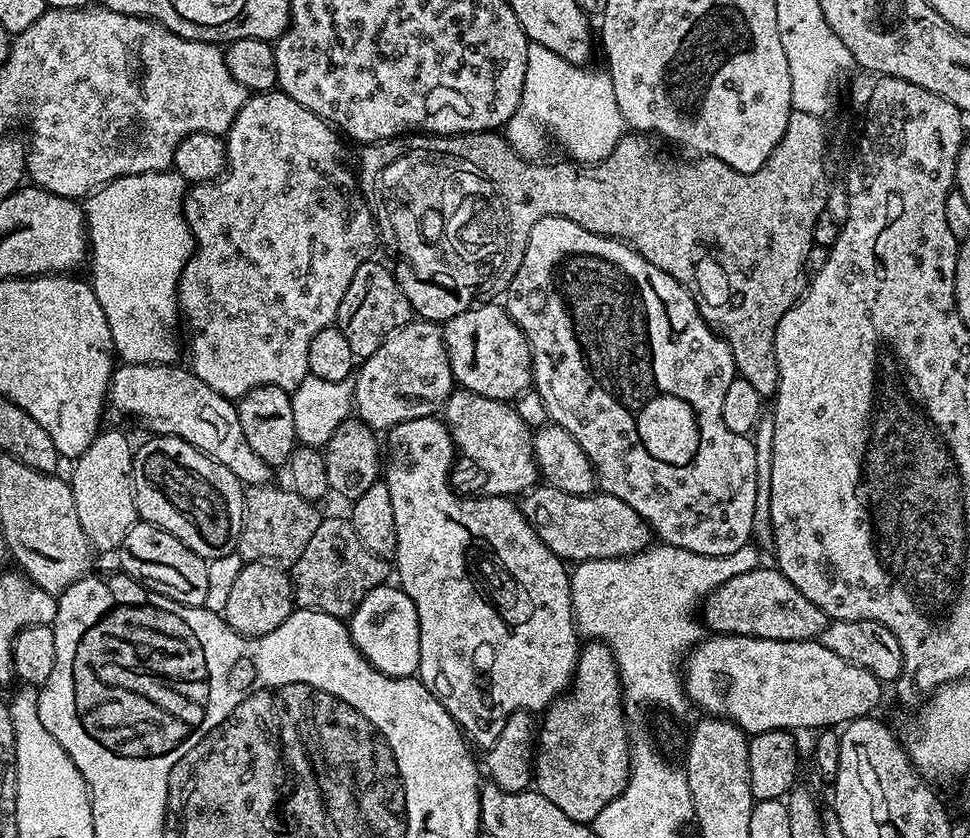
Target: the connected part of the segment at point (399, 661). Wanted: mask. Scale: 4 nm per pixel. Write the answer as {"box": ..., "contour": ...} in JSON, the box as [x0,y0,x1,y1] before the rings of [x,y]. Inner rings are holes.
{"box":[348,584,421,677],"contour":[[[387,584],[370,590],[352,612],[348,625],[356,648],[380,672],[392,677],[406,677],[419,671],[421,634],[417,611],[402,588]]]}

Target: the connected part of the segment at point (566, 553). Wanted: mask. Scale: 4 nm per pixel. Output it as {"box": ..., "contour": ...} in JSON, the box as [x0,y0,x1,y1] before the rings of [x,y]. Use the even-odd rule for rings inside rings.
{"box":[523,483,654,562],"contour":[[[541,483],[523,497],[524,517],[534,526],[538,538],[565,562],[609,560],[619,556],[633,556],[653,543],[654,533],[638,510],[626,506],[622,498],[607,494],[575,496]]]}

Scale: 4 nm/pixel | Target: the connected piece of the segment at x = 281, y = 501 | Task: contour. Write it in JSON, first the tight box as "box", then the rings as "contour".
{"box":[236,483,322,566],"contour":[[[275,483],[254,484],[244,489],[244,517],[236,551],[245,562],[263,560],[281,566],[291,565],[306,550],[314,530],[318,530],[322,513],[311,500],[300,497],[287,487],[275,488]]]}

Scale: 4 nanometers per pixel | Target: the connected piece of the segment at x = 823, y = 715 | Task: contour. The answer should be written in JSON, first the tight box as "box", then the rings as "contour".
{"box":[682,635,882,734],"contour":[[[709,635],[701,639],[689,651],[682,665],[684,690],[689,701],[701,708],[701,713],[716,716],[720,720],[731,720],[745,734],[757,732],[782,732],[796,728],[832,730],[849,720],[859,720],[873,715],[880,704],[882,681],[870,670],[838,658],[834,650],[826,650],[819,639],[802,642],[782,642],[770,638],[749,636]]]}

